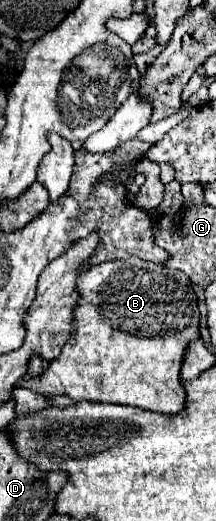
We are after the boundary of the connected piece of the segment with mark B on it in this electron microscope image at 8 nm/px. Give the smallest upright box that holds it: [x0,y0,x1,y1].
[16,258,200,414]

